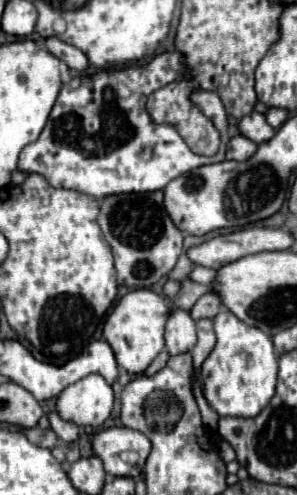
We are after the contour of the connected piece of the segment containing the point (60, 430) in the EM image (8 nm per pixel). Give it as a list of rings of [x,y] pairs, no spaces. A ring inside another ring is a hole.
[[[50,411],[50,413],[48,413],[48,421],[50,421],[52,431],[54,431],[62,441],[72,443],[72,441],[78,439],[78,435],[80,435],[80,427],[78,427],[76,423],[72,423],[72,421],[64,421],[56,411]]]

